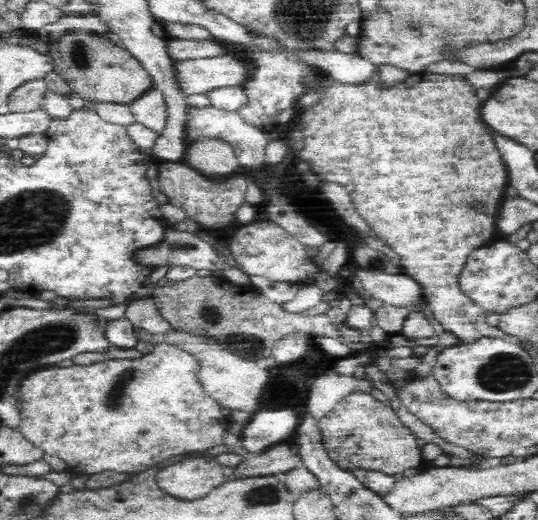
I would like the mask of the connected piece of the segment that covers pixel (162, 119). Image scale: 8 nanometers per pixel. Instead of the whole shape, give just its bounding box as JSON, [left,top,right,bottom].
[129,89,169,137]

